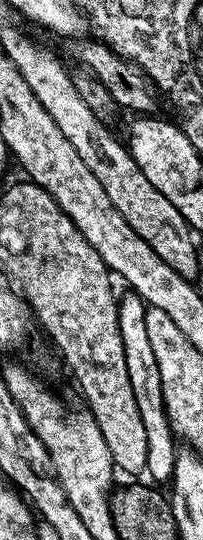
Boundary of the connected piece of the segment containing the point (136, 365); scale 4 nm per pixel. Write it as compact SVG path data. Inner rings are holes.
M132 290L118 300L117 321L120 325L121 341L124 345L124 362L127 363L128 382L131 383L132 394L135 395L136 406L139 407L140 418L143 419L144 430L147 431L148 462L145 473L151 481L161 484L173 477L177 443L174 432L168 422L166 403L163 398L159 363L153 353L148 337L147 304ZM154 479L154 480L153 480Z

